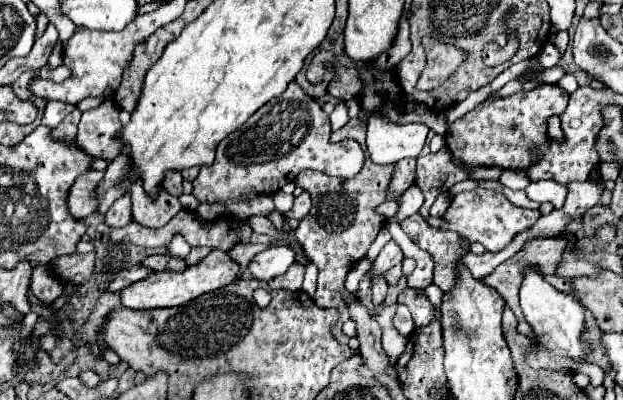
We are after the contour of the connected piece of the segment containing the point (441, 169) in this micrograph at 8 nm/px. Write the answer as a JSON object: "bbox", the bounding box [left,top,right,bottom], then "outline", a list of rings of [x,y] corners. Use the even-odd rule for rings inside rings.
{"bbox":[415,146,469,218],"outline":[[[445,146],[437,154],[419,156],[415,182],[421,188],[421,192],[425,194],[425,202],[419,212],[425,218],[431,218],[429,210],[431,210],[435,198],[439,194],[447,192],[453,184],[465,180],[467,176],[469,176],[469,172],[465,172],[465,168],[457,168],[457,164],[453,164],[453,154],[449,154]]]}

